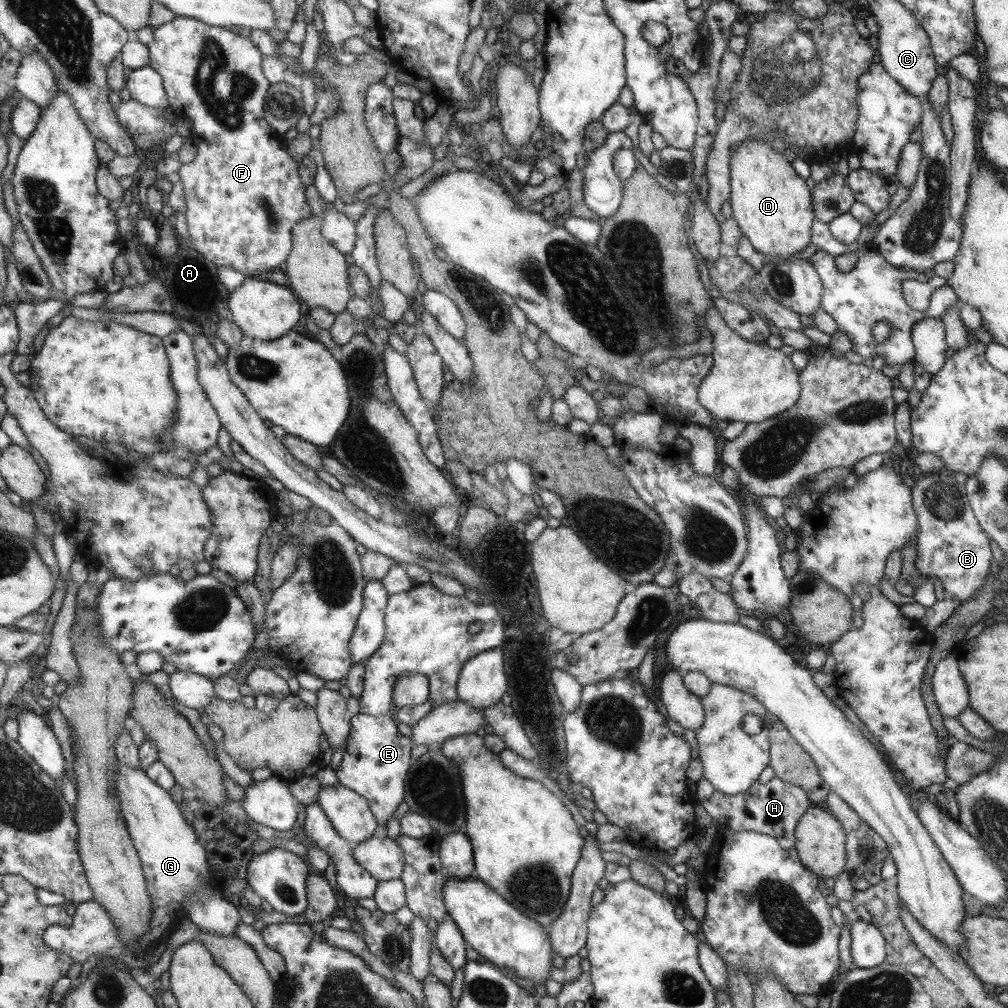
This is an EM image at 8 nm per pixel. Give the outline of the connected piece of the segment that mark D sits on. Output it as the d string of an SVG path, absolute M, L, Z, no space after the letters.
M744 141L732 153L731 207L743 235L765 256L790 256L811 242L812 192L784 155L769 144Z

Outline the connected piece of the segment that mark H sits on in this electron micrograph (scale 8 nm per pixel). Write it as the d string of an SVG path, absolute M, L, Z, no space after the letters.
M774 777L767 783L756 781L747 792L734 796L715 790L710 799L706 799L703 807L713 820L719 823L721 830L727 829L733 832L752 830L752 832L768 834L779 839L780 846L788 850L795 848L795 829L800 818L803 818L803 814L814 805L803 787Z

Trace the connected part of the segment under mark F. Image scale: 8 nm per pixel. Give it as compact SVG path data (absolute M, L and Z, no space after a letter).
M177 16L172 22L163 24L155 29L153 35L154 39L148 44L149 66L162 76L168 103L176 118L188 118L192 123L191 139L197 143L200 149L195 161L190 165L181 165L178 172L185 192L187 206L185 217L188 224L189 242L198 253L203 254L204 258L207 258L210 262L217 264L217 266L230 266L247 277L252 277L254 272L266 272L272 270L274 266L280 266L286 260L286 256L290 256L291 251L294 249L294 226L296 222L300 222L304 218L310 218L312 210L310 210L310 206L306 202L306 190L304 190L300 174L298 174L298 162L294 161L292 156L286 152L286 146L282 144L283 136L273 130L272 126L264 118L264 104L270 84L262 68L263 53L250 38L247 39L235 34L230 28L224 29L219 26L210 26L208 23L195 18Z

